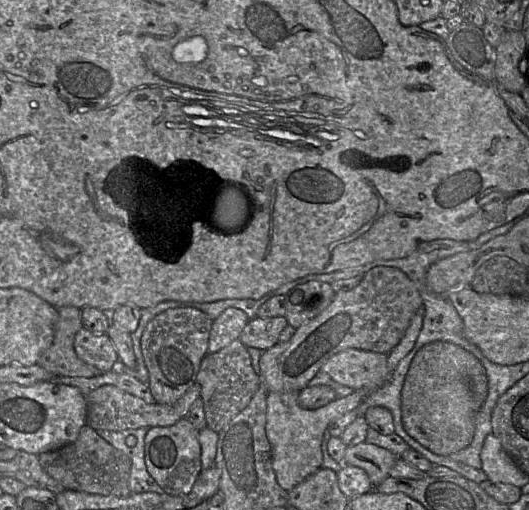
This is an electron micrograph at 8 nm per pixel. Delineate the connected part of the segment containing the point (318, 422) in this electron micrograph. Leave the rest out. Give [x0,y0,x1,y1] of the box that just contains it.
[266,388,370,492]

